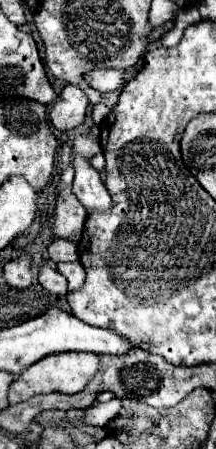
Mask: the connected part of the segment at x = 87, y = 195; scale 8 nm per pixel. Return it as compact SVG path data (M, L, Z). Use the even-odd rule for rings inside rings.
M73 155L71 165L73 165L73 171L75 171L73 193L85 205L87 213L107 211L111 207L111 195L107 193L99 171L83 155Z

